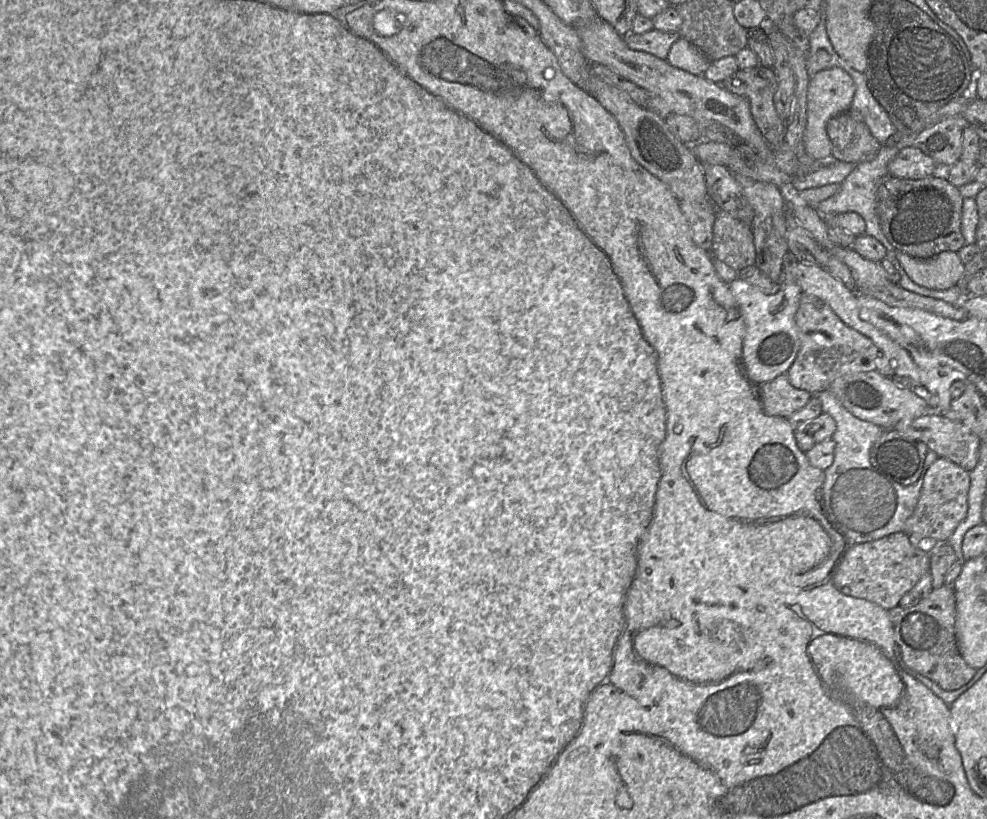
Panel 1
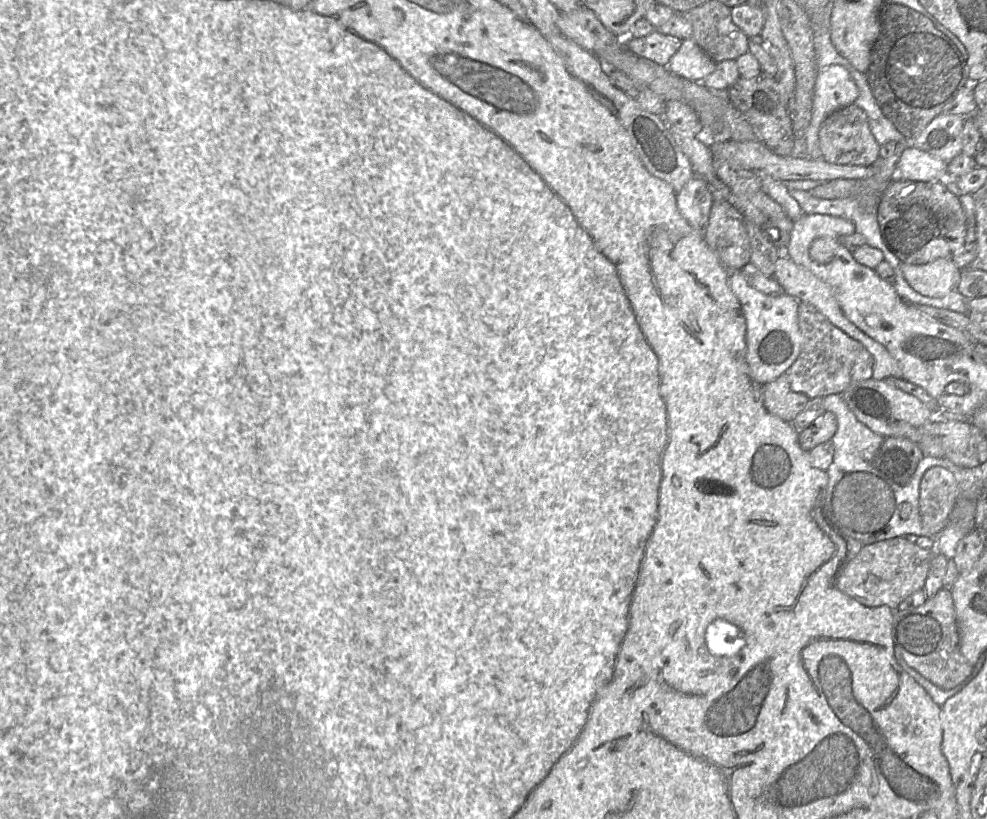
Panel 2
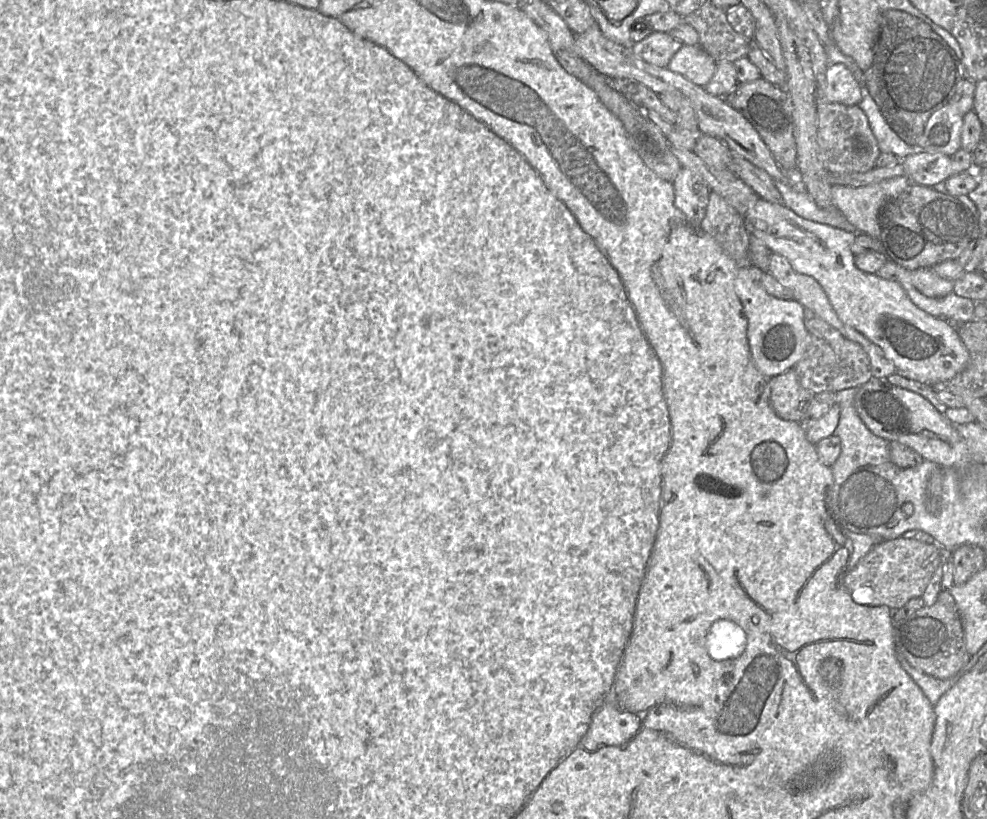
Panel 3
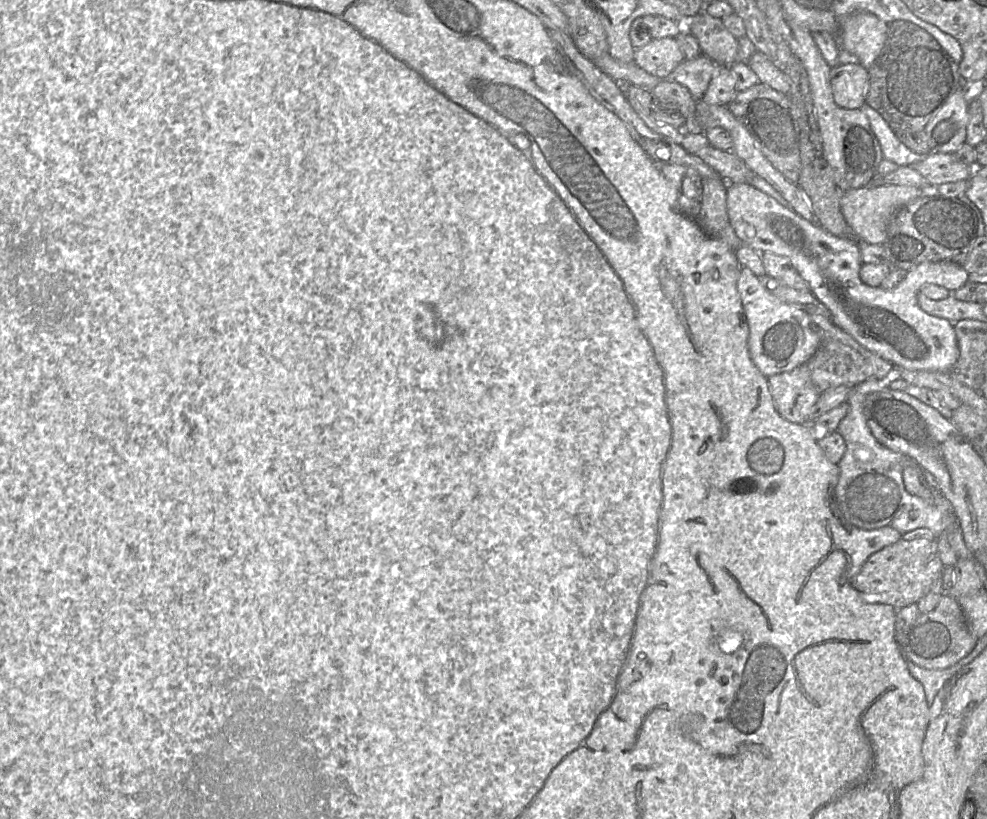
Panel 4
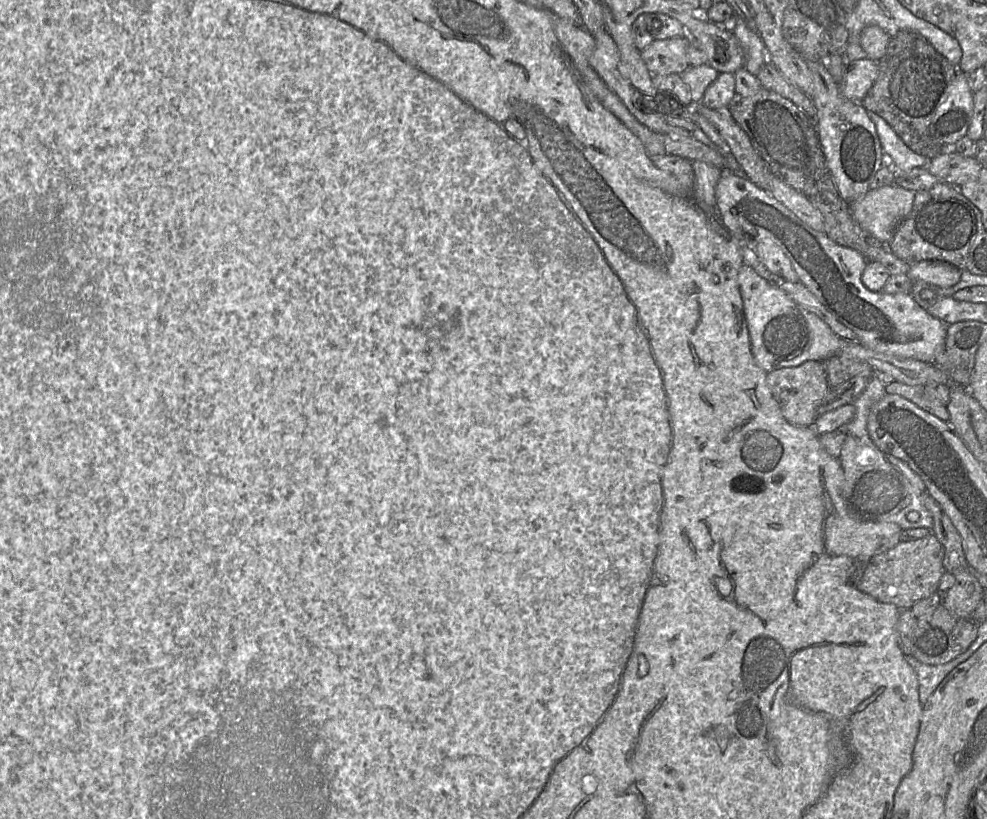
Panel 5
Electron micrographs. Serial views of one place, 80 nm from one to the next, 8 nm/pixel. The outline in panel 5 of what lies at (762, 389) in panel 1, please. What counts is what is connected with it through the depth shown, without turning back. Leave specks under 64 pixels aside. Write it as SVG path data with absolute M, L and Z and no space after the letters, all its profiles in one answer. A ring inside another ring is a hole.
M809 360L796 367L772 370L767 372L766 376L784 418L797 426L813 427L818 408L830 390L823 361Z

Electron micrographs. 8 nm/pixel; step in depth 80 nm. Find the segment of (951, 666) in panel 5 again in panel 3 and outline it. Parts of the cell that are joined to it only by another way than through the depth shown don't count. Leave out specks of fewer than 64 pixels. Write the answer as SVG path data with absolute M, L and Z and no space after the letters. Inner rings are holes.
M896 647L896 657L901 664L902 668L910 675L914 682L922 689L923 693L929 699L930 703L935 706L941 696L946 693L954 684L959 680L959 678L964 674L964 672L959 672L954 677L940 680L927 675L913 666L906 660L902 652Z

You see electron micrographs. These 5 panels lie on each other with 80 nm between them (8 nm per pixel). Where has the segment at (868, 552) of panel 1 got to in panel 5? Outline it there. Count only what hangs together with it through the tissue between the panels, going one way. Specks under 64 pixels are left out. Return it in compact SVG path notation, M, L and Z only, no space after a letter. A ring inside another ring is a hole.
M929 535L913 541L901 541L895 547L874 556L867 565L857 588L879 602L891 603L900 610L930 597L938 590L943 566L943 547L937 537Z

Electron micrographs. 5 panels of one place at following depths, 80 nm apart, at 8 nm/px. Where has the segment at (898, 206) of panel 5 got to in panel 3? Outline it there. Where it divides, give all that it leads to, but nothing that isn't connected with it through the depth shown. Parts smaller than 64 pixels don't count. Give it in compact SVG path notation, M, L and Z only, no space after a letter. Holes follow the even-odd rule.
M907 176L893 177L863 187L832 185L832 203L859 233L880 239L879 215L892 199L911 185Z

